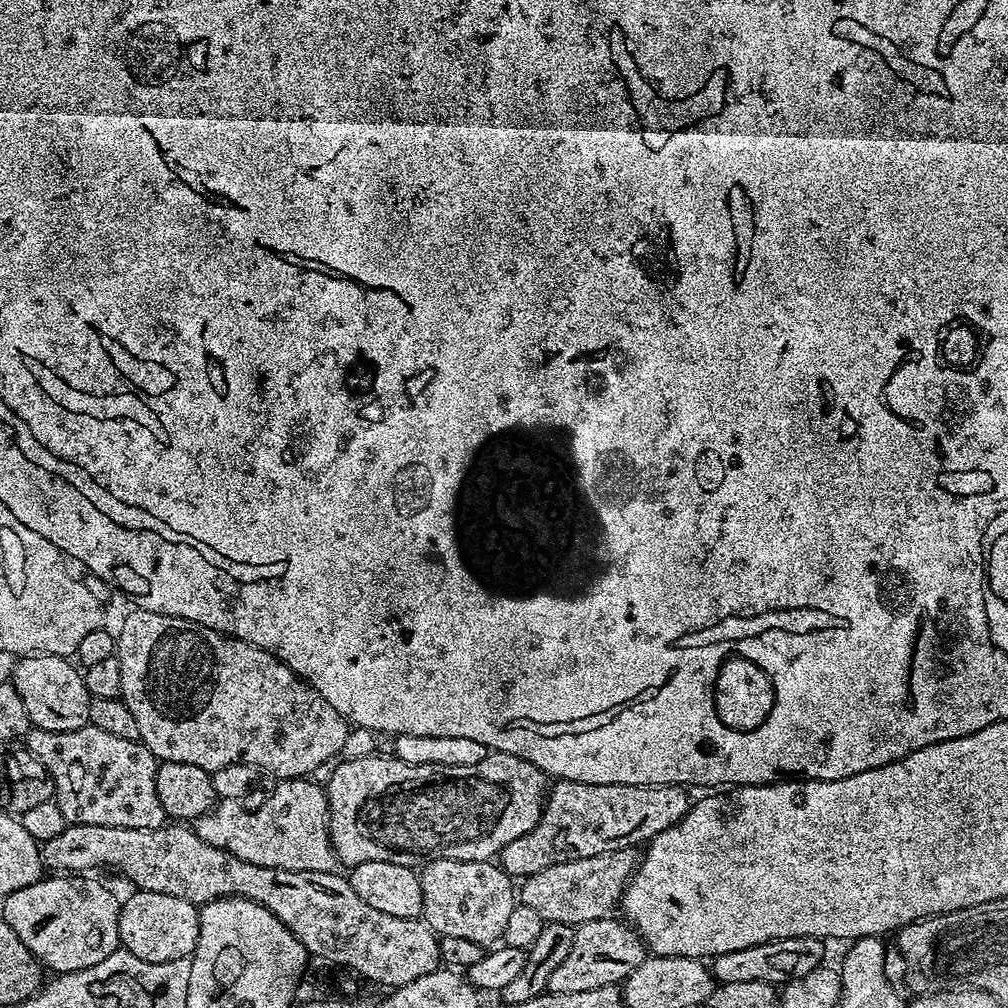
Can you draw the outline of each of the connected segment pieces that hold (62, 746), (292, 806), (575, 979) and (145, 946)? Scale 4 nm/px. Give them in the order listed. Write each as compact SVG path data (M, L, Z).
M93 724L69 732L51 732L29 727L26 746L42 762L54 785L54 803L62 810L68 824L86 826L118 826L134 830L162 828L166 817L162 802L158 802L156 789L156 755L140 740L117 738L114 734L98 730Z
M312 778L280 780L277 788L253 812L243 808L244 804L239 800L217 799L208 812L194 820L198 838L202 838L202 842L210 842L210 846L225 848L230 854L242 858L242 862L254 862L254 866L307 872L336 872L336 851L332 849L332 839L328 833L328 794L314 781Z
M603 916L601 920L586 922L576 928L570 954L566 954L558 970L550 974L549 992L578 994L578 990L598 990L598 986L623 985L629 974L645 960L646 945L631 924L617 920Z
M133 891L133 896L123 897L118 918L120 948L142 958L142 962L174 962L174 958L189 958L198 946L200 933L200 910L186 898L174 898L174 894L154 894L153 892Z

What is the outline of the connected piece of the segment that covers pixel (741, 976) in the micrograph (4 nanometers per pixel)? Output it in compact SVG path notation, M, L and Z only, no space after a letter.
M791 936L778 938L770 942L762 942L758 946L746 946L746 950L730 950L730 954L722 954L711 961L713 976L721 984L726 982L766 982L783 986L799 976L810 974L821 967L824 960L825 941L819 936Z

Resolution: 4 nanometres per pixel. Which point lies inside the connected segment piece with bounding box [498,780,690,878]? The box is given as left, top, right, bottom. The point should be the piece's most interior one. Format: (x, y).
(579, 820)

